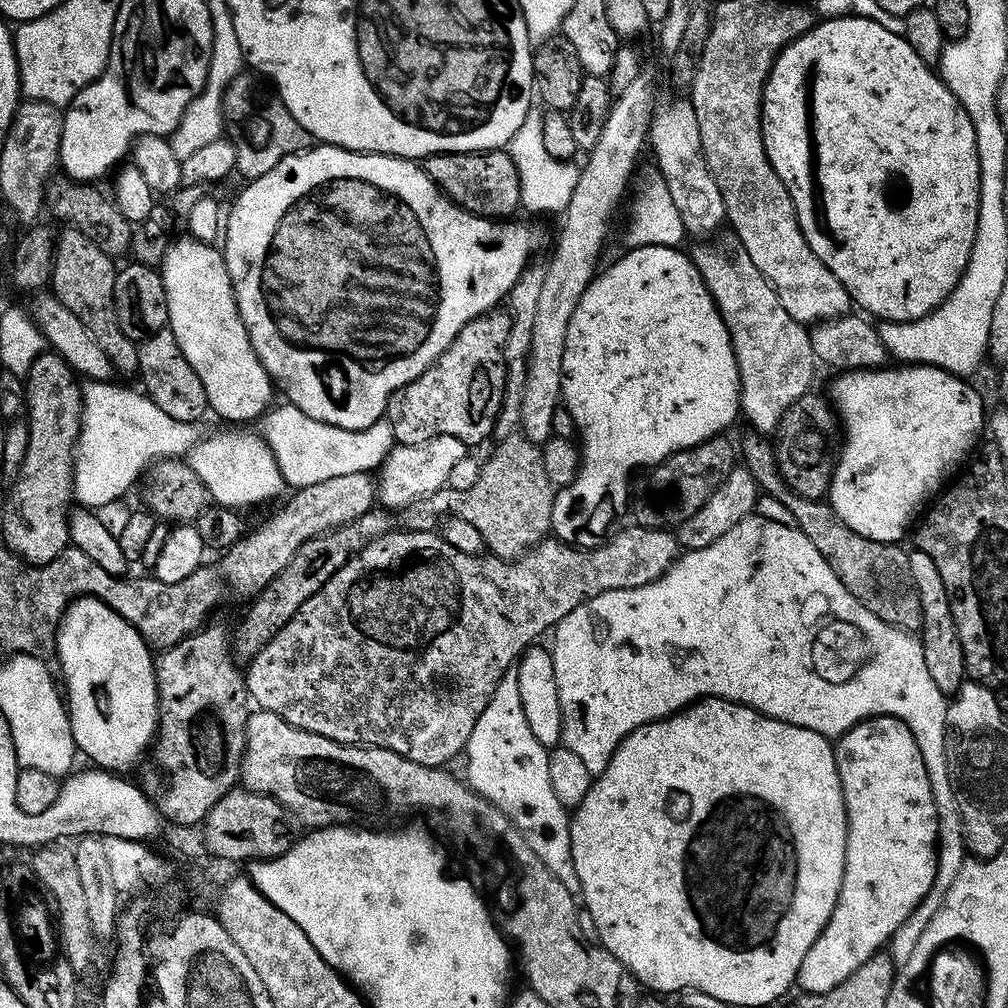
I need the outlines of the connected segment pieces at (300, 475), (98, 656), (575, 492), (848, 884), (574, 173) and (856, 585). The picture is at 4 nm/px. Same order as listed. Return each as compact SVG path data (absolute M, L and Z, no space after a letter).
M284 402L281 405L275 405L265 413L262 436L274 453L276 464L289 487L299 490L339 475L375 471L384 463L389 450L395 447L393 427L386 418L366 430L350 431L320 423L293 404Z
M89 595L82 596L73 600L64 611L60 630L56 634L54 652L55 655L60 655L60 668L64 671L65 682L68 683L66 707L77 749L83 755L85 752L97 769L107 769L117 774L127 773L127 768L135 769L149 751L158 723L154 656L149 644L140 637L140 631L104 601Z
M642 244L628 250L632 252L618 257L605 272L603 269L593 276L588 283L588 289L580 296L574 314L569 318L568 324L564 325L565 336L562 351L559 353L559 356L561 355L560 368L564 371L564 377L559 377L558 383L563 407L571 416L575 431L578 433L578 440L579 438L581 440L579 443L582 445L582 455L574 482L559 489L552 497L552 532L555 539L565 544L581 548L596 548L604 543L609 535L608 527L616 523L619 525L620 515L628 508L628 475L635 468L647 469L649 466L655 466L667 456L672 456L684 448L700 444L710 439L711 436L723 433L724 427L740 412L740 375L732 353L732 339L726 330L724 319L716 309L715 302L712 301L708 287L704 284L703 276L691 259L685 253L683 256L680 250L679 247L663 244Z
M872 716L861 720L850 731L835 741L838 778L844 795L844 809L848 811L848 837L846 838L846 862L842 874L842 886L834 910L818 938L806 950L802 966L796 975L796 984L805 993L819 994L834 990L862 962L877 955L880 948L889 943L892 935L906 922L906 918L926 898L936 873L936 831L938 818L934 806L934 794L930 790L930 778L914 742L914 734L902 721L893 716Z
M533 106L526 114L522 126L514 134L514 138L506 145L508 157L514 162L520 183L520 203L532 212L563 213L570 202L570 194L578 184L580 168L575 163L551 157L542 143L542 122L544 112Z
M793 495L792 512L796 515L795 523L806 534L814 546L828 559L834 574L878 618L896 628L916 630L921 627L922 602L918 598L918 590L914 586L914 578L910 578L910 562L908 552L900 549L899 543L887 544L874 542L846 526L838 518L831 504L818 500L803 500Z

